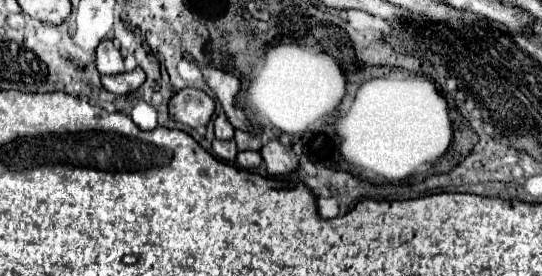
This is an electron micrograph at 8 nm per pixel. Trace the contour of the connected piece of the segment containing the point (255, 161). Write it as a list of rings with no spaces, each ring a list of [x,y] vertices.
[[[242,151],[242,153],[238,153],[238,165],[242,169],[246,169],[246,171],[258,169],[260,163],[262,163],[262,157],[256,151]]]

